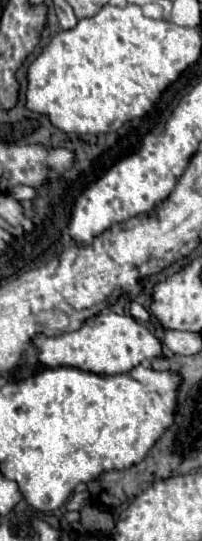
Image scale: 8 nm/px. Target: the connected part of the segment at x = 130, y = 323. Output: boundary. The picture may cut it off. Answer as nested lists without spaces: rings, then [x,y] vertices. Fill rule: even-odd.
[[[105,313],[87,319],[81,329],[73,333],[65,333],[61,337],[45,337],[37,335],[35,345],[39,347],[39,359],[47,367],[77,367],[81,371],[91,371],[97,375],[115,375],[127,373],[133,367],[141,365],[143,361],[151,361],[163,355],[163,343],[141,323],[133,317]]]

